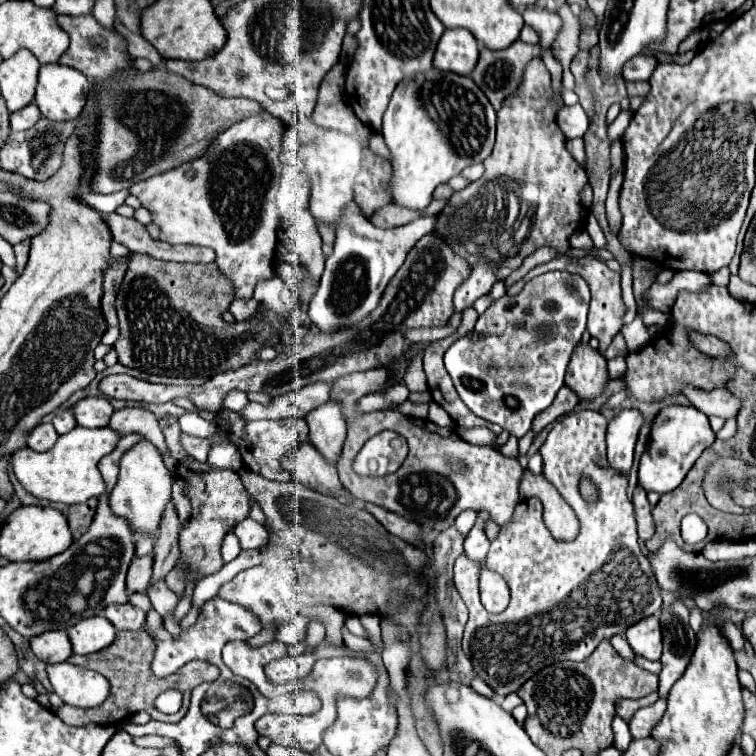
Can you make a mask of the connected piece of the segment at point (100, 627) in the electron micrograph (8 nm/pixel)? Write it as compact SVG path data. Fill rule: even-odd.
M92 616L68 628L68 636L76 654L90 654L112 644L112 640L116 638L116 630L104 616Z

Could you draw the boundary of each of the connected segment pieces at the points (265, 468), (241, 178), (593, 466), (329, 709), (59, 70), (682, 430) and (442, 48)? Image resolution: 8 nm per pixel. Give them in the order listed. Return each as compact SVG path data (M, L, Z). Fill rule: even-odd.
M286 418L286 420L256 420L256 422L248 422L246 424L246 436L242 438L242 442L238 444L238 450L242 454L244 464L268 478L268 480L276 480L276 482L290 482L292 474L282 468L280 464L280 456L286 452L294 452L296 446L308 436L308 426L304 418Z
M260 112L256 116L236 122L210 144L210 148L202 156L202 162L206 162L212 170L198 170L198 160L194 160L192 170L184 170L182 164L174 170L138 182L130 188L130 194L134 194L142 202L142 206L146 206L152 212L152 220L160 228L160 240L168 244L206 246L216 252L216 264L232 280L236 288L236 298L250 298L256 282L274 274L272 258L276 250L278 214L274 208L266 206L266 194L272 188L272 184L278 184L278 176L282 170L278 154L282 150L284 132L286 126L282 120L274 118L268 112Z
M594 410L574 412L568 414L564 420L556 422L544 446L540 448L540 456L544 460L542 476L560 492L560 496L572 506L576 514L582 514L582 528L580 534L570 542L556 540L554 536L550 536L542 520L544 510L538 498L526 498L516 506L512 522L504 526L498 532L498 536L490 542L490 552L486 558L486 566L502 574L502 578L510 586L512 594L510 606L502 614L490 614L484 610L478 596L478 574L480 574L478 566L474 562L468 562L464 554L454 564L454 584L464 604L470 610L470 620L466 624L462 638L462 650L472 660L476 674L502 698L510 692L516 692L530 676L534 676L544 666L552 662L562 662L564 654L566 660L574 662L586 660L590 652L598 646L596 626L600 642L602 638L624 634L638 620L658 614L662 606L662 596L654 572L638 546L634 508L626 496L628 476L614 472L606 462L606 442L604 442L606 426L608 420L600 412ZM580 480L590 480L596 486L598 490L596 504L580 496Z
M322 694L322 708L310 716L282 716L266 714L264 720L256 720L256 730L260 736L270 738L270 742L298 748L302 752L314 752L324 738L328 726L336 722L336 702L330 694Z
M42 64L34 102L48 120L76 120L86 104L88 90L90 82L82 72L62 64Z
M672 404L662 408L652 422L646 452L640 458L638 484L644 486L644 490L648 492L650 490L658 494L672 492L682 484L694 462L714 442L714 438L716 436L708 424L708 418L698 408L682 406L682 404Z
M466 28L446 30L438 42L434 54L434 66L438 70L450 70L456 74L470 74L478 60L478 42Z

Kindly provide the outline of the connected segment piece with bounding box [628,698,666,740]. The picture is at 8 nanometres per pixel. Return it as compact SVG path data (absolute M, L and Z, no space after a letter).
M662 698L662 700L654 702L652 706L646 706L646 708L642 708L640 712L636 712L636 714L632 716L632 720L628 722L632 740L648 738L648 736L650 736L650 728L656 724L656 720L660 720L660 716L664 714L664 710L666 710L666 700Z

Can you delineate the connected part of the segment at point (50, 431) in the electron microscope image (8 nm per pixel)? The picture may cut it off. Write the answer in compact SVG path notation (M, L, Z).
M38 424L34 430L30 430L28 446L36 452L46 452L56 444L56 440L58 440L58 432L52 424Z

